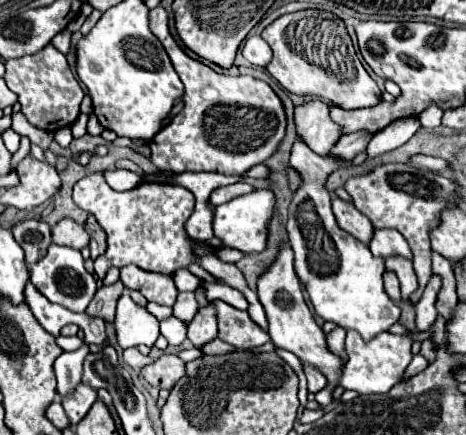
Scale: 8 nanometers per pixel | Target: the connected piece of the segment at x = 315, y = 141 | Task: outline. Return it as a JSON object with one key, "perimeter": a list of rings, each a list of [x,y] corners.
{"perimeter":[[[321,98],[295,106],[295,130],[297,138],[319,156],[327,156],[335,140],[341,136],[341,128],[333,124],[329,106]]]}

